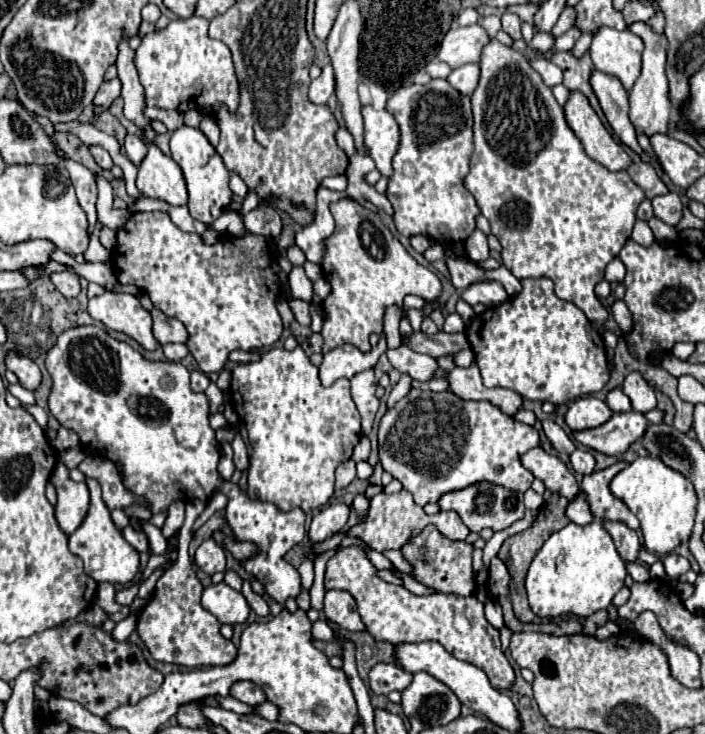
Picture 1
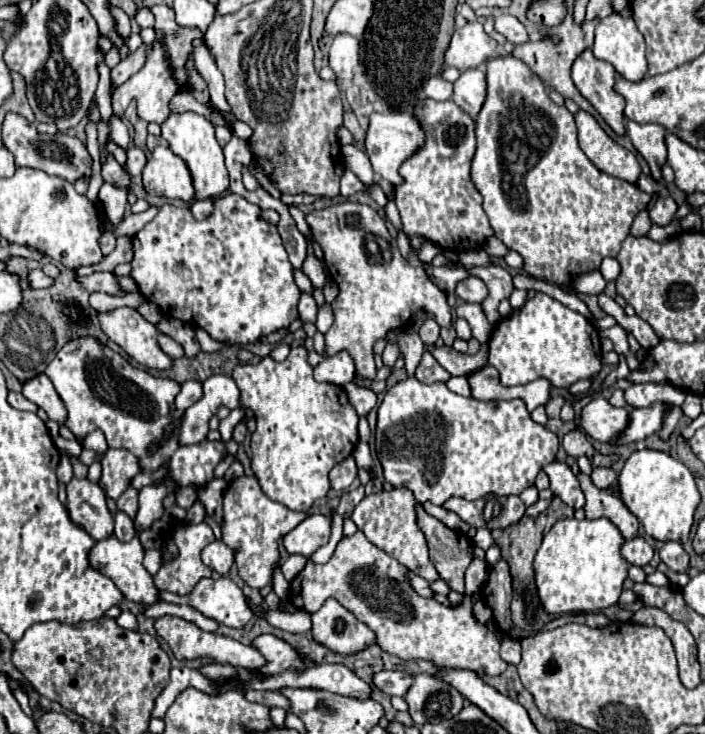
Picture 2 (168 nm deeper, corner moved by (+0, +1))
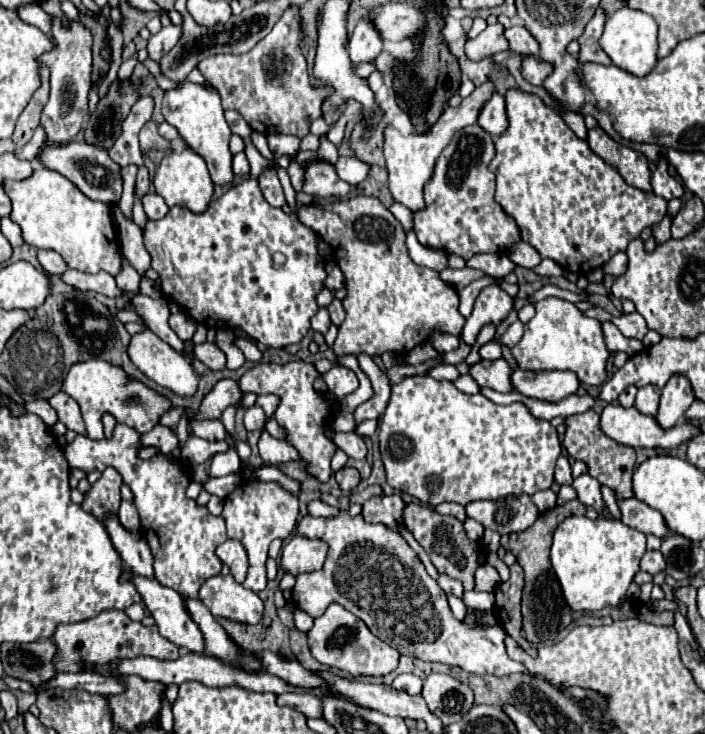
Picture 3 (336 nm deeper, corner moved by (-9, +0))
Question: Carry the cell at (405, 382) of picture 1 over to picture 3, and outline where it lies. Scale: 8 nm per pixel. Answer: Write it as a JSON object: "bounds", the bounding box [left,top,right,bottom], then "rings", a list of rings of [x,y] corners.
{"bounds":[427,364,459,380],"rings":[[[449,364],[433,366],[427,374],[429,374],[431,378],[435,378],[435,380],[455,380],[455,376],[459,376],[457,368],[455,368],[455,366],[449,366]]]}

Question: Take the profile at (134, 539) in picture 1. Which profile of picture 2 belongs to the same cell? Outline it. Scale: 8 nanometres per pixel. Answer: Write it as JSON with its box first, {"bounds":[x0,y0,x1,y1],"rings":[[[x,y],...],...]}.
{"bounds":[114,511,134,541],"rings":[[[118,511],[116,515],[114,515],[114,519],[116,519],[116,529],[114,529],[114,535],[118,537],[118,541],[130,541],[132,537],[134,537],[134,523],[132,523],[132,519],[124,513],[124,511]]]}

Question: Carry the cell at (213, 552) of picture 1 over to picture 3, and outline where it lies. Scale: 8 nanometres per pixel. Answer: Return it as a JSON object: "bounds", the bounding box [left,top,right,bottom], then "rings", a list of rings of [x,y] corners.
{"bounds":[217,540,247,582],"rings":[[[225,540],[221,546],[217,546],[217,556],[223,564],[229,566],[233,578],[237,582],[245,580],[247,574],[247,552],[237,540]]]}

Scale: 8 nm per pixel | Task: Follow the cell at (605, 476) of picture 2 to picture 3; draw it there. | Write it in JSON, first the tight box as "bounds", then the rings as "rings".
{"bounds":[617,498,669,536],"rings":[[[619,498],[617,500],[619,510],[621,510],[621,522],[643,532],[643,534],[655,534],[655,536],[665,536],[669,534],[669,528],[663,522],[663,516],[653,510],[651,506],[639,502],[637,498]]]}

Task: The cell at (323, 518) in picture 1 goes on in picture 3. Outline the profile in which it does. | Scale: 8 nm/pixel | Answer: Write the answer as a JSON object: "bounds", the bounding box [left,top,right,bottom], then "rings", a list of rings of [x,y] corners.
{"bounds":[281,534,329,576],"rings":[[[295,534],[281,552],[281,568],[293,576],[303,574],[303,572],[311,572],[311,570],[319,570],[325,562],[329,546],[315,538],[305,538],[301,534]]]}

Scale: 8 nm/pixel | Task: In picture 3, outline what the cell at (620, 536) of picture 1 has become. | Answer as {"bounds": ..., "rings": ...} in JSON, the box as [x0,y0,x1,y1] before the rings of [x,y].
{"bounds":[641,550,665,576],"rings":[[[647,550],[641,558],[641,570],[649,572],[651,576],[663,572],[665,568],[665,560],[663,560],[663,554],[659,550]]]}

